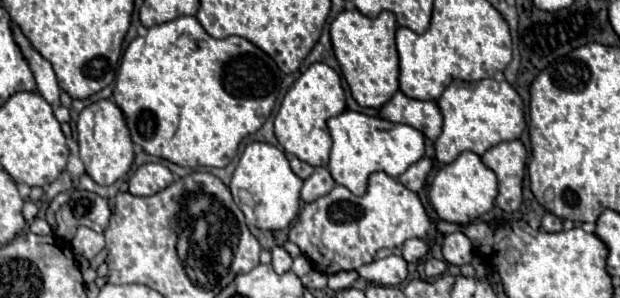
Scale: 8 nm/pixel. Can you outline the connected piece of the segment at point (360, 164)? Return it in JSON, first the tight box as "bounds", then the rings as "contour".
{"bounds":[328,110,424,196],"contour":[[[346,110],[328,122],[332,138],[328,170],[336,184],[348,188],[354,196],[362,196],[368,176],[372,172],[386,172],[388,176],[400,176],[408,166],[424,156],[424,136],[408,124],[394,124],[382,118],[366,116],[362,112]]]}

